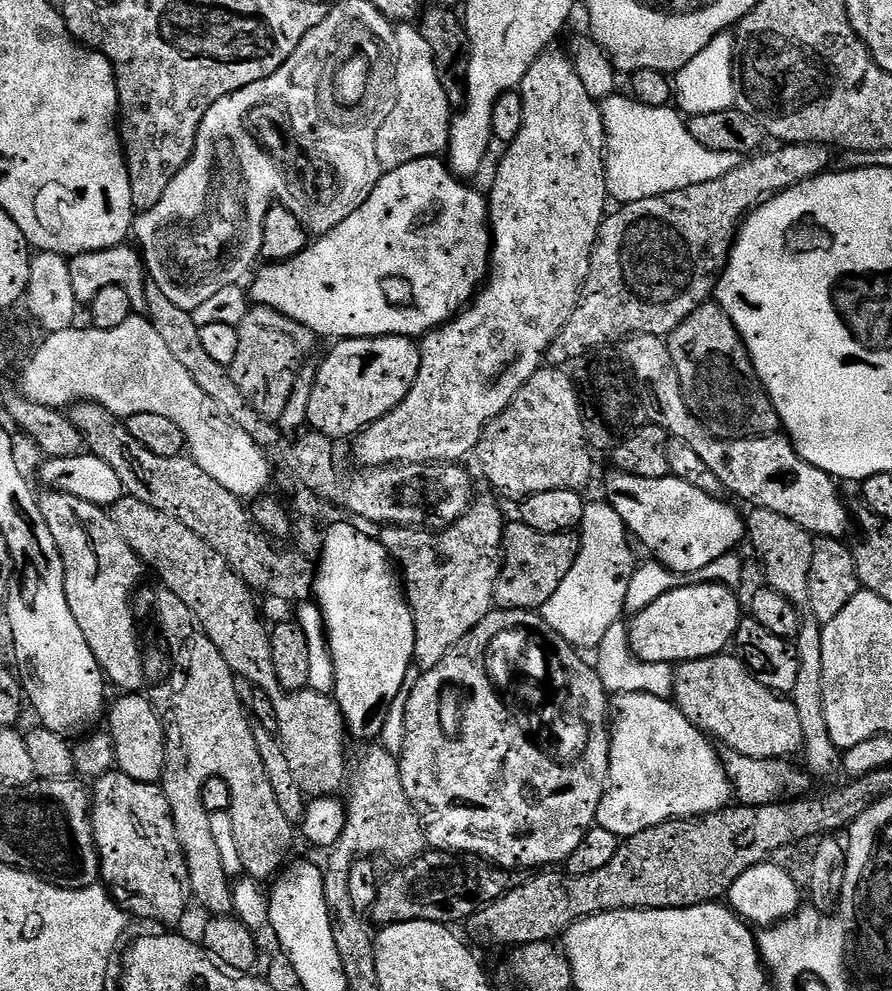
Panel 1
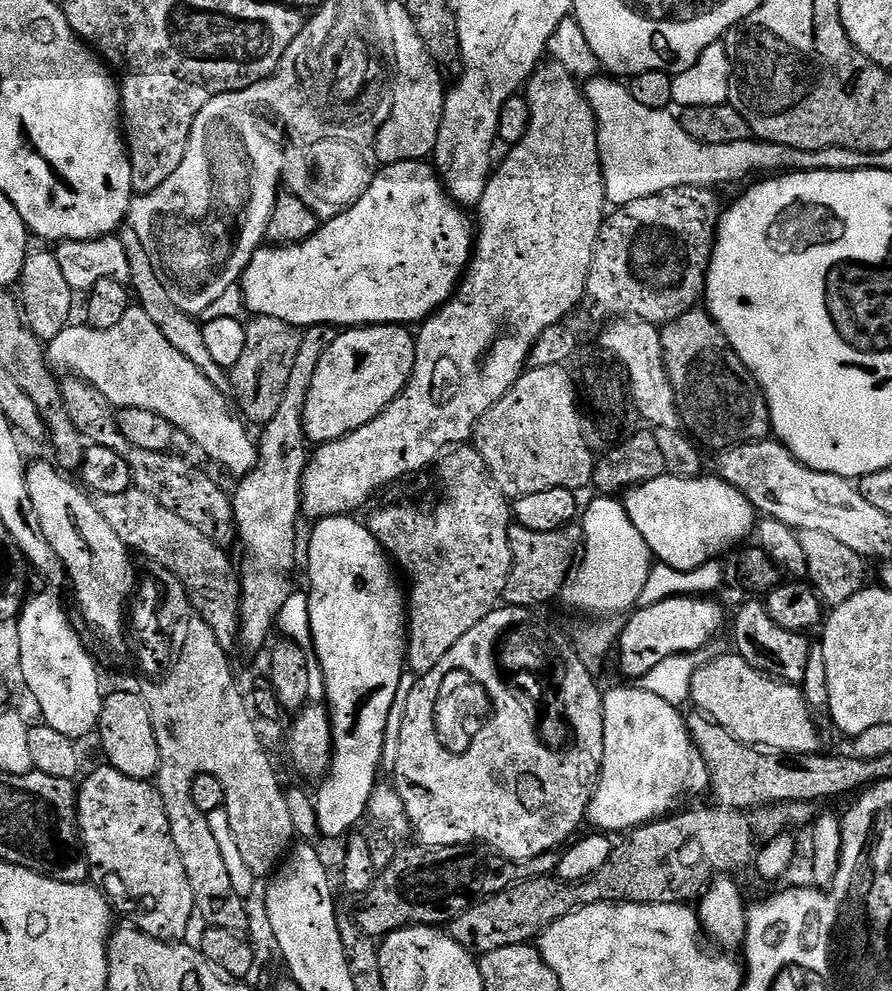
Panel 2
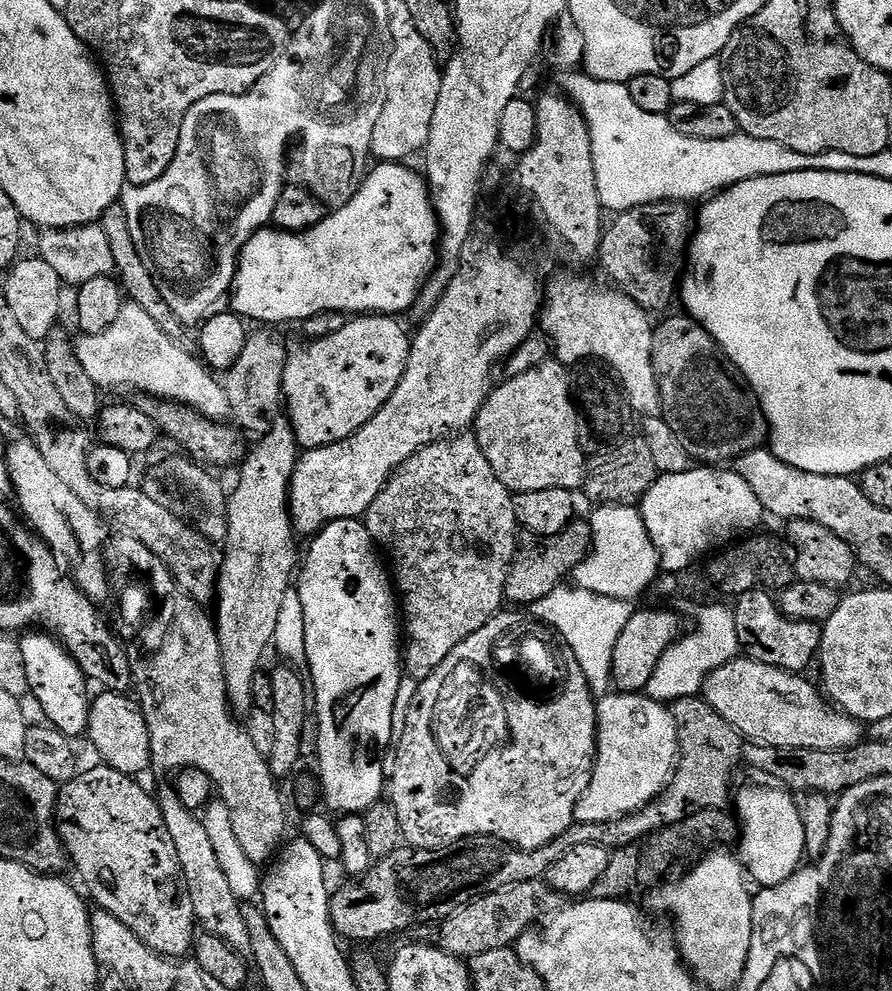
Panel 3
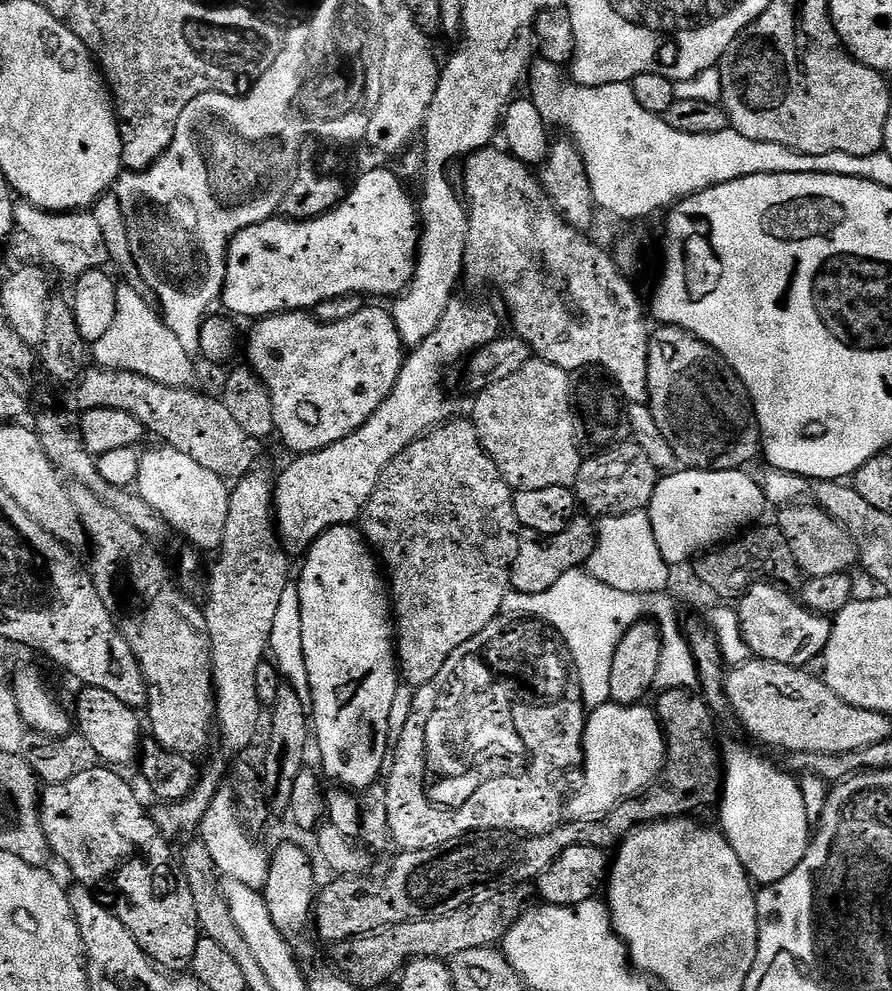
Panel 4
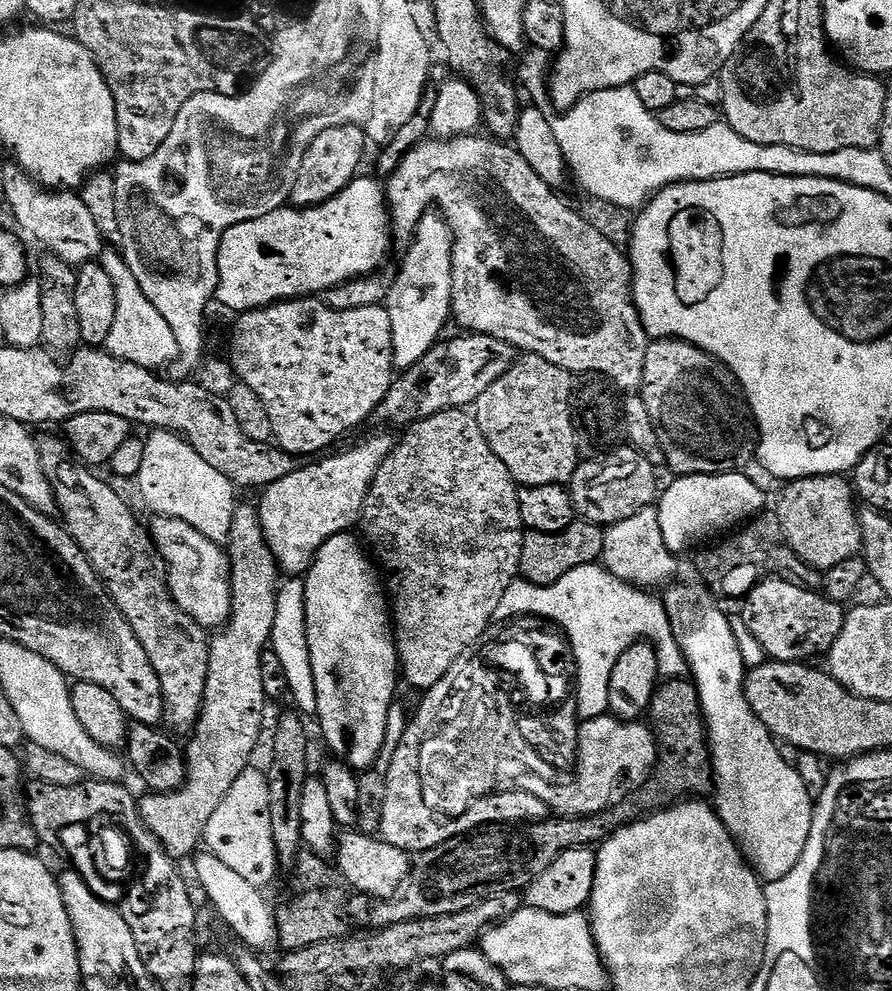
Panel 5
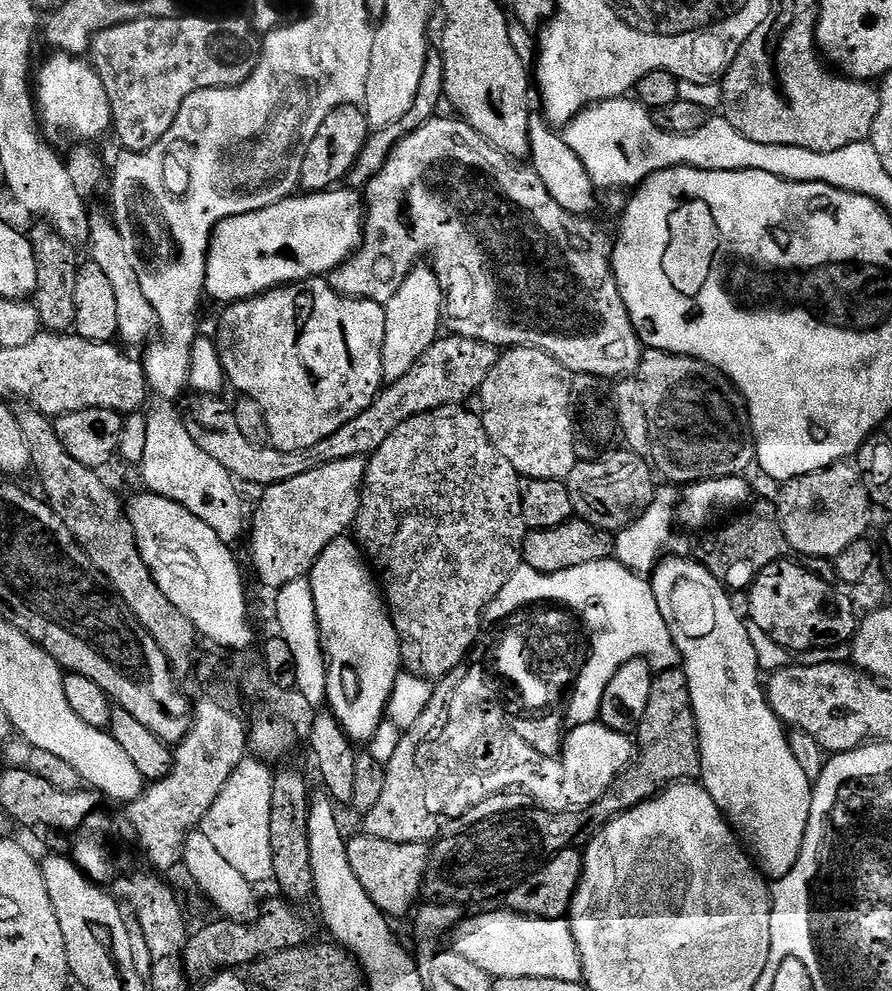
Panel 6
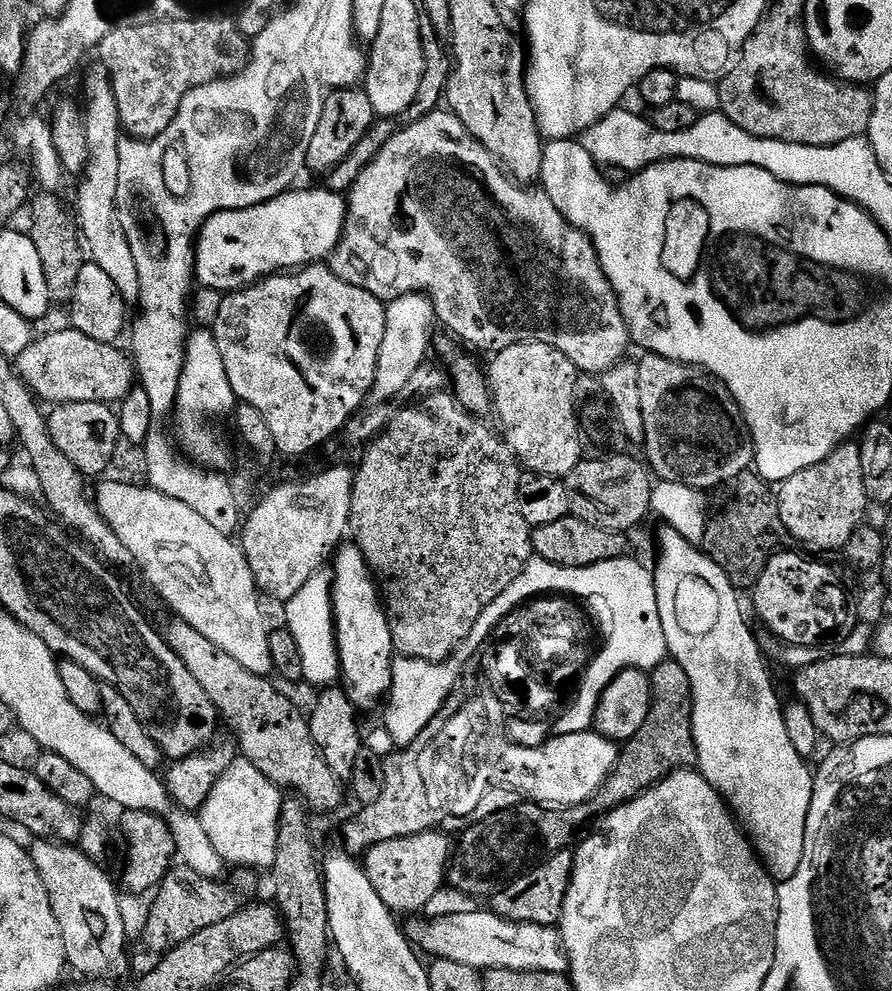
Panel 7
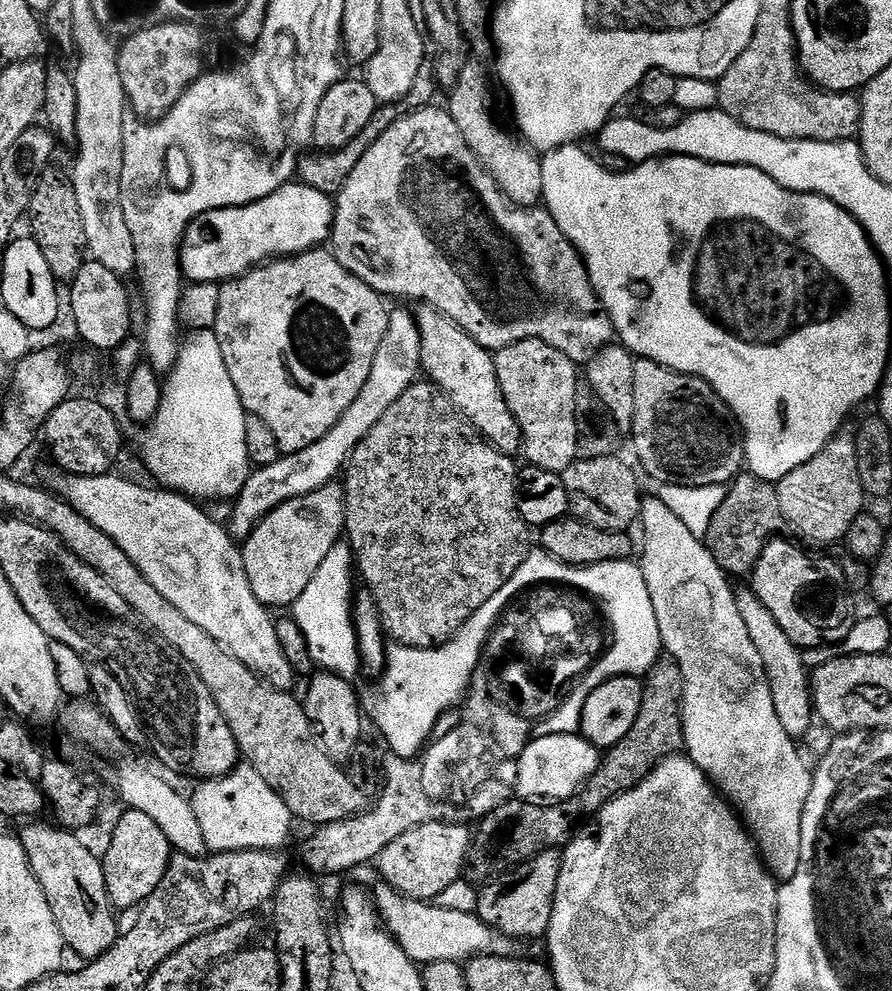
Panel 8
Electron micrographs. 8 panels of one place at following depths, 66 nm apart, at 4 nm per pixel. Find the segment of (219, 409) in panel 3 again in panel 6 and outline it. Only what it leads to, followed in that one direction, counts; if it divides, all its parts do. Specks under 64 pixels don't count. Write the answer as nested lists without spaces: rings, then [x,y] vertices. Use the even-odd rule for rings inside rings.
[[[93,215],[90,222],[90,234],[86,241],[88,246],[92,246],[90,260],[106,273],[106,278],[109,279],[110,287],[113,288],[117,298],[119,339],[121,341],[124,339],[125,345],[140,344],[139,346],[144,346],[158,332],[154,306],[150,306],[149,300],[146,299],[146,293],[142,291],[142,286],[138,283],[138,273],[134,271],[130,257],[126,255],[126,242],[122,242],[122,234],[116,229],[115,220],[107,215],[104,216]]]

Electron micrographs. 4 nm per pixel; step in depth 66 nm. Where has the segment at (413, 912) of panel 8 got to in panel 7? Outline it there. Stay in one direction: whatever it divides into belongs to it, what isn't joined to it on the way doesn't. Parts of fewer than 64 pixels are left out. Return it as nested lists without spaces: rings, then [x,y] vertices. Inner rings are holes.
[[[491,910],[452,912],[437,920],[420,919],[424,918],[409,919],[412,921],[406,924],[406,935],[425,957],[462,962],[462,966],[477,970],[497,968],[519,972],[567,973],[568,956],[555,927],[546,924],[518,924],[513,920],[504,920]]]

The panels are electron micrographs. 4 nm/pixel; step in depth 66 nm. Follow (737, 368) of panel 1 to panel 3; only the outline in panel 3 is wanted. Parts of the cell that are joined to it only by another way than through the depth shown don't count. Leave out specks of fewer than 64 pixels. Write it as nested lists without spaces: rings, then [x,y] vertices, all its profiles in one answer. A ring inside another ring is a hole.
[[[679,315],[657,323],[652,333],[652,369],[658,378],[662,418],[670,430],[678,434],[678,442],[686,446],[686,454],[690,454],[693,461],[704,466],[724,466],[727,460],[728,463],[735,462],[742,454],[765,447],[770,436],[768,419],[748,380],[736,369],[714,337],[691,316]]]

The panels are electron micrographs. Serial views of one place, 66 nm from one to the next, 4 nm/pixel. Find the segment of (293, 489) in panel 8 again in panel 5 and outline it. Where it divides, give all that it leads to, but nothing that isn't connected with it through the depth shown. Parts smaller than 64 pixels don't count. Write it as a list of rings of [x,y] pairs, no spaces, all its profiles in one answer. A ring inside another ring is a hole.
[[[429,210],[416,227],[416,235],[407,245],[408,253],[404,256],[404,265],[391,281],[386,307],[390,314],[392,331],[392,362],[397,369],[407,370],[423,358],[441,339],[444,327],[452,316],[452,227],[439,211]]]

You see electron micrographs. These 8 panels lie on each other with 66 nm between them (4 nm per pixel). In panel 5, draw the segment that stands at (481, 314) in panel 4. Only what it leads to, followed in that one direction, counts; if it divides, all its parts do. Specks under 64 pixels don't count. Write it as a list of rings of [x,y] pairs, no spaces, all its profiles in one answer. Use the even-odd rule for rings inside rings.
[[[372,436],[337,456],[325,455],[323,458],[313,459],[290,473],[286,478],[274,482],[269,488],[263,489],[261,500],[258,500],[262,530],[266,534],[266,542],[276,559],[276,565],[281,573],[288,578],[300,578],[307,573],[316,561],[318,550],[330,538],[339,532],[348,532],[359,525],[360,517],[364,511],[364,503],[372,485],[372,479],[378,474],[382,462],[391,454],[394,447],[393,437]]]

